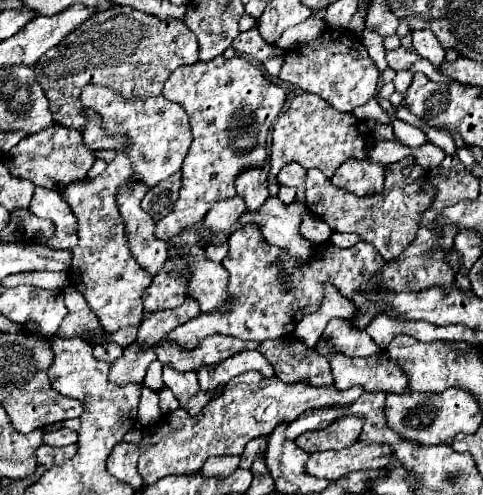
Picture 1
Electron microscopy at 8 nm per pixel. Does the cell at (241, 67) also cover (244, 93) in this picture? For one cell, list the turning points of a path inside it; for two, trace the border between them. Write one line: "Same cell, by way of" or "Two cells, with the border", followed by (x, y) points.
Same cell, by way of (246, 80)

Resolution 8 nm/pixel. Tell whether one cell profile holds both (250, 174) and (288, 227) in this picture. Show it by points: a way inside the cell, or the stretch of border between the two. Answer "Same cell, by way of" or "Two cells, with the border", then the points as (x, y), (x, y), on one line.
Two cells, with the border (247, 211), (259, 211), (260, 206), (264, 204), (264, 202), (268, 199), (269, 195)

